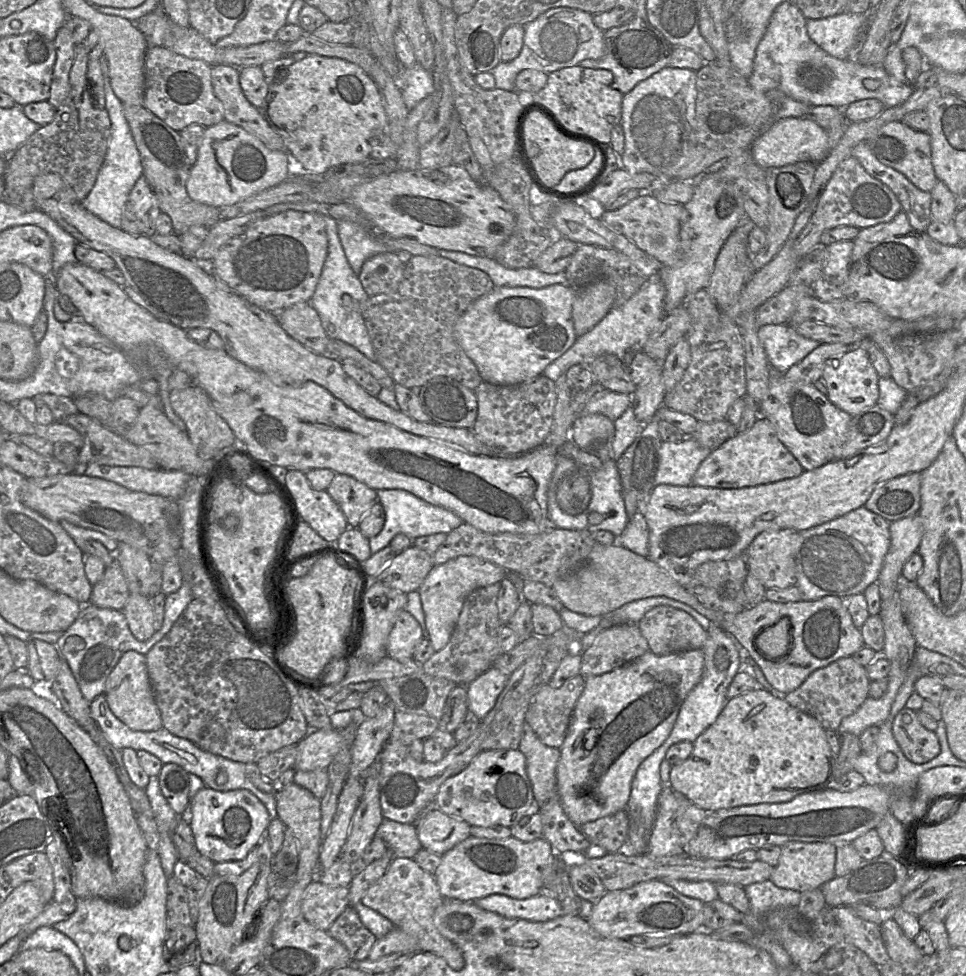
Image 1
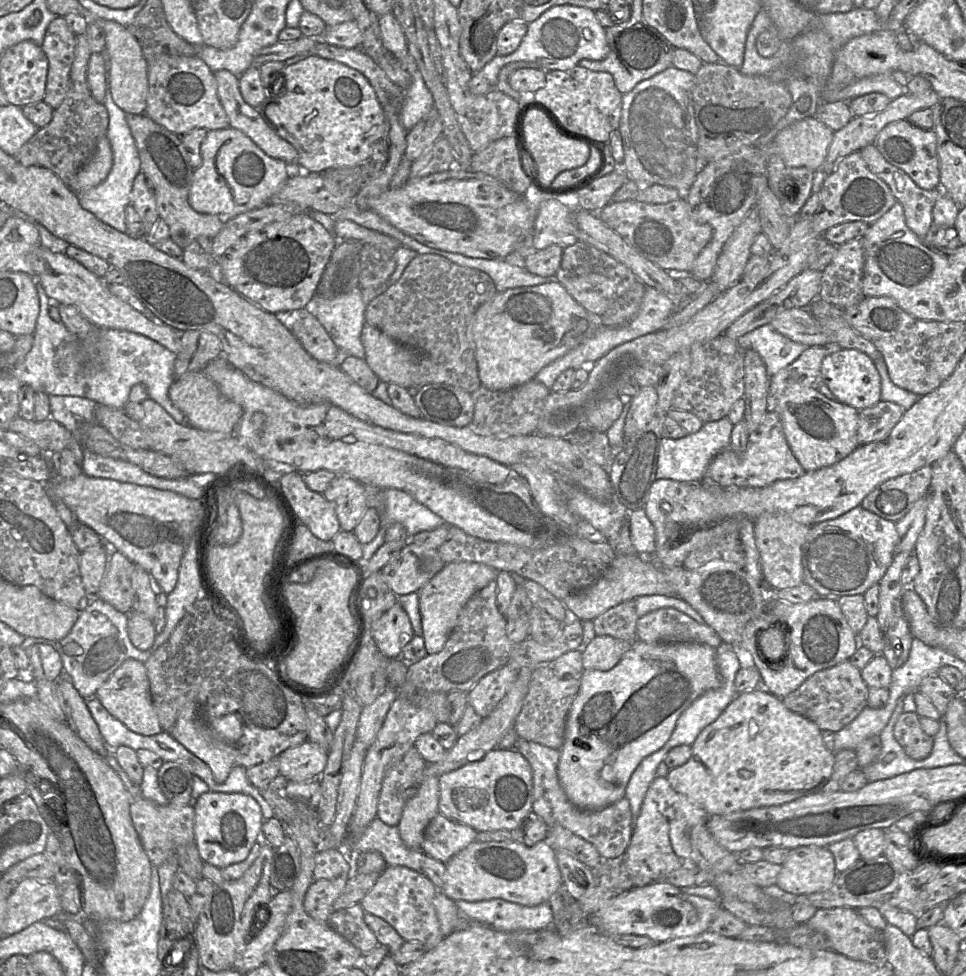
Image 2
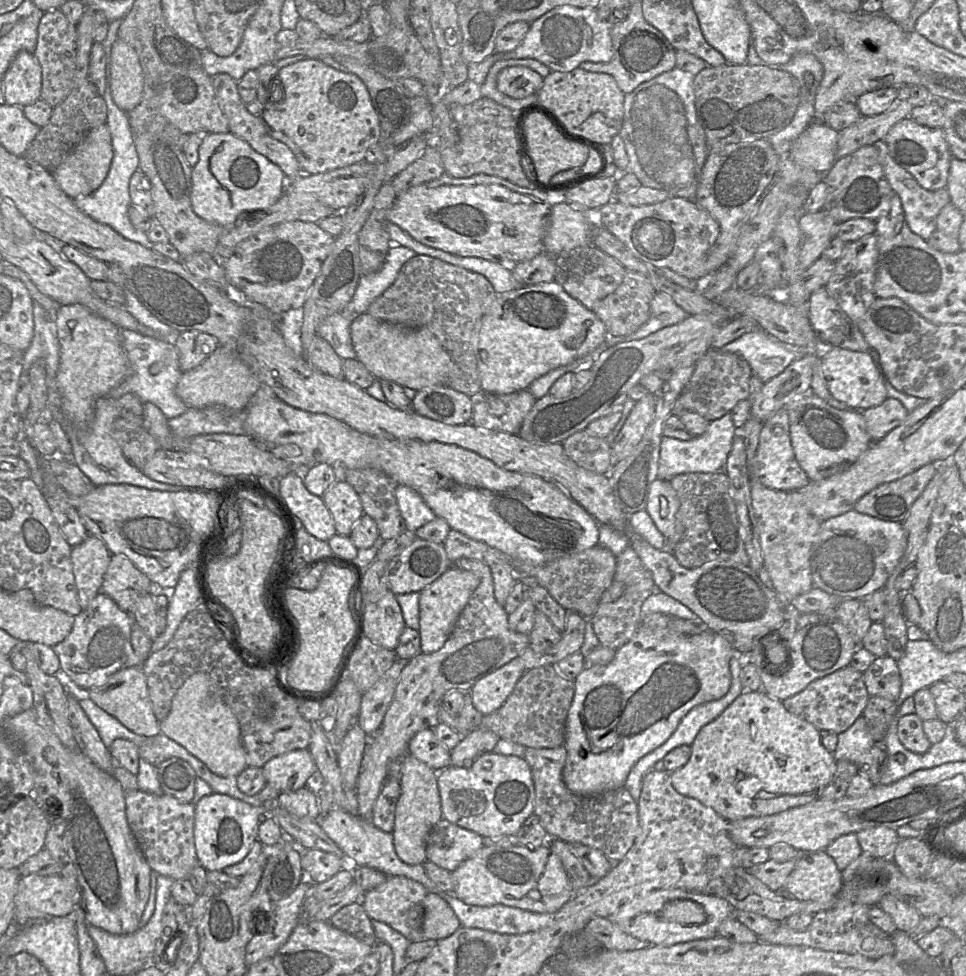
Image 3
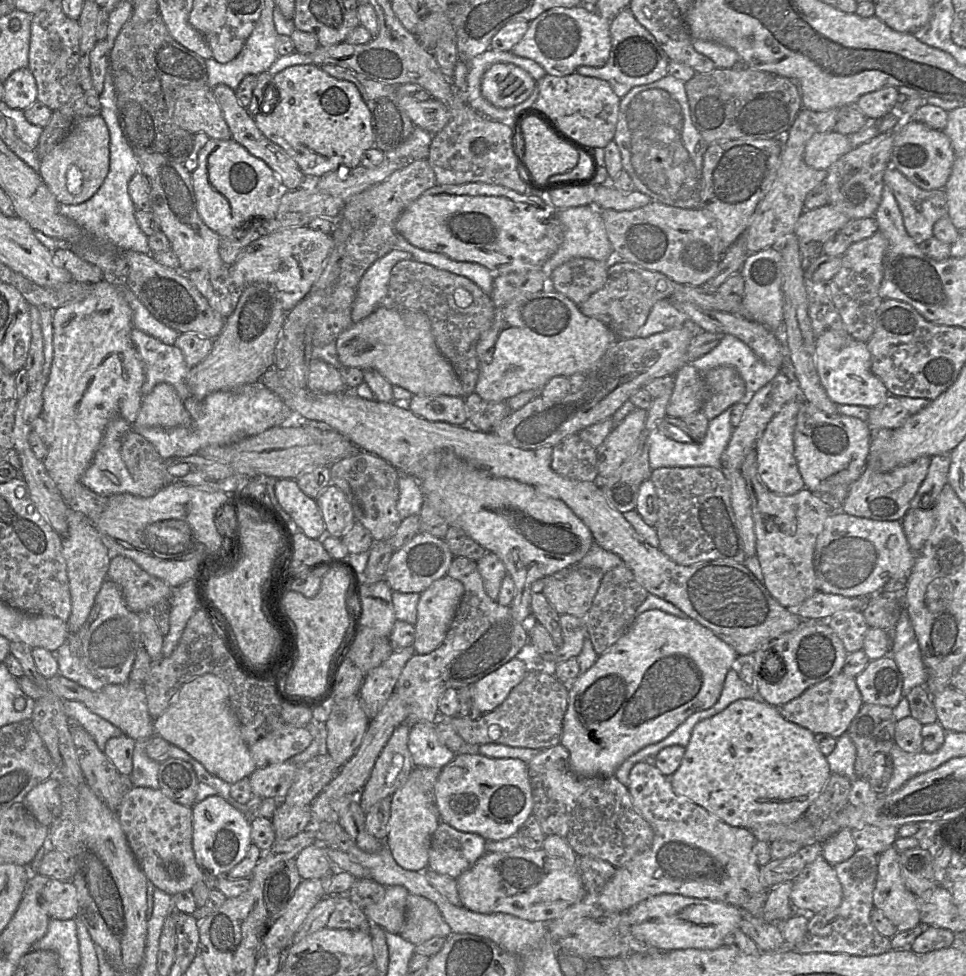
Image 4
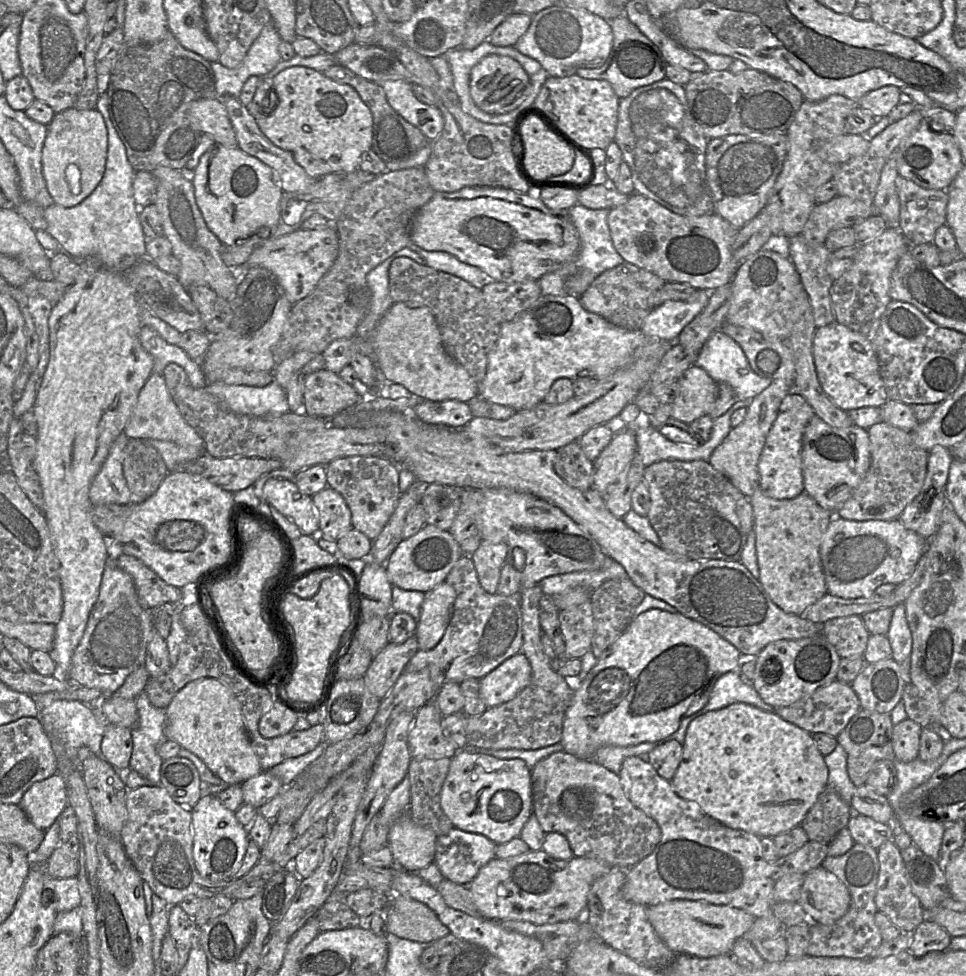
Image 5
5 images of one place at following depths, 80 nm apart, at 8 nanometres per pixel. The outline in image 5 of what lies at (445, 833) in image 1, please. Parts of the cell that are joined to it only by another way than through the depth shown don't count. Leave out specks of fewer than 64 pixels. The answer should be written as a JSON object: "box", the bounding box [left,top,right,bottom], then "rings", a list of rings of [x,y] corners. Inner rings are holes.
{"box":[434,827,496,885],"rings":[[[453,827],[446,835],[438,836],[435,843],[434,863],[444,879],[468,885],[482,866],[496,857],[496,844],[484,835]]]}

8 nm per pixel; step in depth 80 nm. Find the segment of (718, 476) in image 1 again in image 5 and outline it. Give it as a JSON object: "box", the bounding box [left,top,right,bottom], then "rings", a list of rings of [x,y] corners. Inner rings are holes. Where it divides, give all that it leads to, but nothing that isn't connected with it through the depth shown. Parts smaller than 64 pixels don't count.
{"box":[758,390,814,500],"rings":[[[792,390],[783,399],[758,463],[760,489],[766,496],[785,500],[796,498],[804,492],[802,439],[805,428],[814,415],[813,408],[797,391]]]}

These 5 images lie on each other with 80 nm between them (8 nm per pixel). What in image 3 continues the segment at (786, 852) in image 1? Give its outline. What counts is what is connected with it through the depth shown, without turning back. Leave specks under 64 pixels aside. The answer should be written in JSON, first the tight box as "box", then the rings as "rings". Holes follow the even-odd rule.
{"box":[783,850,843,901],"rings":[[[820,850],[799,855],[783,892],[803,901],[828,901],[840,892],[843,883],[842,871],[833,858]]]}

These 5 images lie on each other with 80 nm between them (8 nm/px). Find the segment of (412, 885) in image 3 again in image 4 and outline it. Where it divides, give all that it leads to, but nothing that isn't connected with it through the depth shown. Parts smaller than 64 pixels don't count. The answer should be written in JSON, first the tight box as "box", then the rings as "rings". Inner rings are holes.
{"box":[363,886,408,934],"rings":[[[387,886],[381,900],[363,911],[372,924],[381,926],[385,931],[400,934],[405,923],[408,895],[408,890],[403,886]]]}

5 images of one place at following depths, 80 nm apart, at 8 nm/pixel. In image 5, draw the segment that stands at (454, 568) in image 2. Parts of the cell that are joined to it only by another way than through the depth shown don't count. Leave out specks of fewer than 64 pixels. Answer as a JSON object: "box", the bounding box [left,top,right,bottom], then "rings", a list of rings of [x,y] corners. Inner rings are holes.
{"box":[415,581,455,650],"rings":[[[445,581],[425,593],[415,632],[419,650],[430,650],[440,642],[448,626],[455,598],[454,588]]]}

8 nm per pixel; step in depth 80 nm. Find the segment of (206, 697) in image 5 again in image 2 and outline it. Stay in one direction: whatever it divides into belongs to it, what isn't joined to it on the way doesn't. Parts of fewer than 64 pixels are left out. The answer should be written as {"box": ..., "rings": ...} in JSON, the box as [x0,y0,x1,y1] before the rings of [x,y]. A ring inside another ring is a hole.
{"box":[169,703,241,783],"rings":[[[186,703],[169,734],[209,766],[216,783],[226,781],[236,765],[235,744],[241,737],[240,723],[234,715],[225,715],[220,719],[203,719],[196,703]]]}

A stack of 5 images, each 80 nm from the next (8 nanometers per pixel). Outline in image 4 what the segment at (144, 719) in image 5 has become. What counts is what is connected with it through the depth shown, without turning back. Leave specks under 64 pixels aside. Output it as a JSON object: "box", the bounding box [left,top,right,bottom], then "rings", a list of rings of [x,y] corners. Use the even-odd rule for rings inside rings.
{"box":[129,738,160,789],"rings":[[[150,738],[135,740],[132,773],[129,775],[134,787],[148,787],[159,789],[158,772],[160,763],[152,760],[146,753],[146,746]]]}

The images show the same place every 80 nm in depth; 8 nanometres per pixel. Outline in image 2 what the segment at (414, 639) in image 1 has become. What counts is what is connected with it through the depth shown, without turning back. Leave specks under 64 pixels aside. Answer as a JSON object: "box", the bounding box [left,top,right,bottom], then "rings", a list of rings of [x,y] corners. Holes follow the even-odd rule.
{"box":[368,603,414,658],"rings":[[[400,603],[370,625],[368,640],[387,658],[399,658],[403,646],[414,636],[411,622]]]}

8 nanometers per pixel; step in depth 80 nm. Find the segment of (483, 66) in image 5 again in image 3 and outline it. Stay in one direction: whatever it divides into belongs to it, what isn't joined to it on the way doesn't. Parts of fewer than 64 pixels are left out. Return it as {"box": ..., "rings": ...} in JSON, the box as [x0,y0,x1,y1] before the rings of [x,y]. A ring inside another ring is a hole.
{"box":[497,66,544,99],"rings":[[[510,66],[499,72],[497,90],[512,99],[524,99],[537,94],[544,78],[536,71],[524,66]]]}

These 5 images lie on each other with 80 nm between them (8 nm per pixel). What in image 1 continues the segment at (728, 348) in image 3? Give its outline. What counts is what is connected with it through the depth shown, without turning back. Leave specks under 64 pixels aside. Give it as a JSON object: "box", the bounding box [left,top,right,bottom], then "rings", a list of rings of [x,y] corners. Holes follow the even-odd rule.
{"box":[757,324,821,373],"rings":[[[766,324],[759,327],[757,334],[770,367],[780,373],[786,372],[821,344],[800,335],[790,324]]]}

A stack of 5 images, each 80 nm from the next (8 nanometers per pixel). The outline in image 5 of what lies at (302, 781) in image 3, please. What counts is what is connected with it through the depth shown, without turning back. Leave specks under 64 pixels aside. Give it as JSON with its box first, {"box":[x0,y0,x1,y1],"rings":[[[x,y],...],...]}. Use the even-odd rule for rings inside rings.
{"box":[240,771,283,808],"rings":[[[261,771],[240,784],[243,793],[243,804],[250,804],[259,808],[274,796],[279,794],[283,787],[282,782],[268,771]]]}

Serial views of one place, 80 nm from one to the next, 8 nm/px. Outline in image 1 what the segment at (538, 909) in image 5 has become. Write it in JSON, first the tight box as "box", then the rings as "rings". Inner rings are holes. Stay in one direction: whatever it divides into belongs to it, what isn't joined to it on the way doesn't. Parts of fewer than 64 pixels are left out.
{"box":[434,836,556,901],"rings":[[[513,836],[501,839],[468,837],[441,856],[434,876],[444,898],[475,901],[493,894],[526,899],[545,890],[544,882],[556,859],[556,852],[544,838],[531,842]]]}

